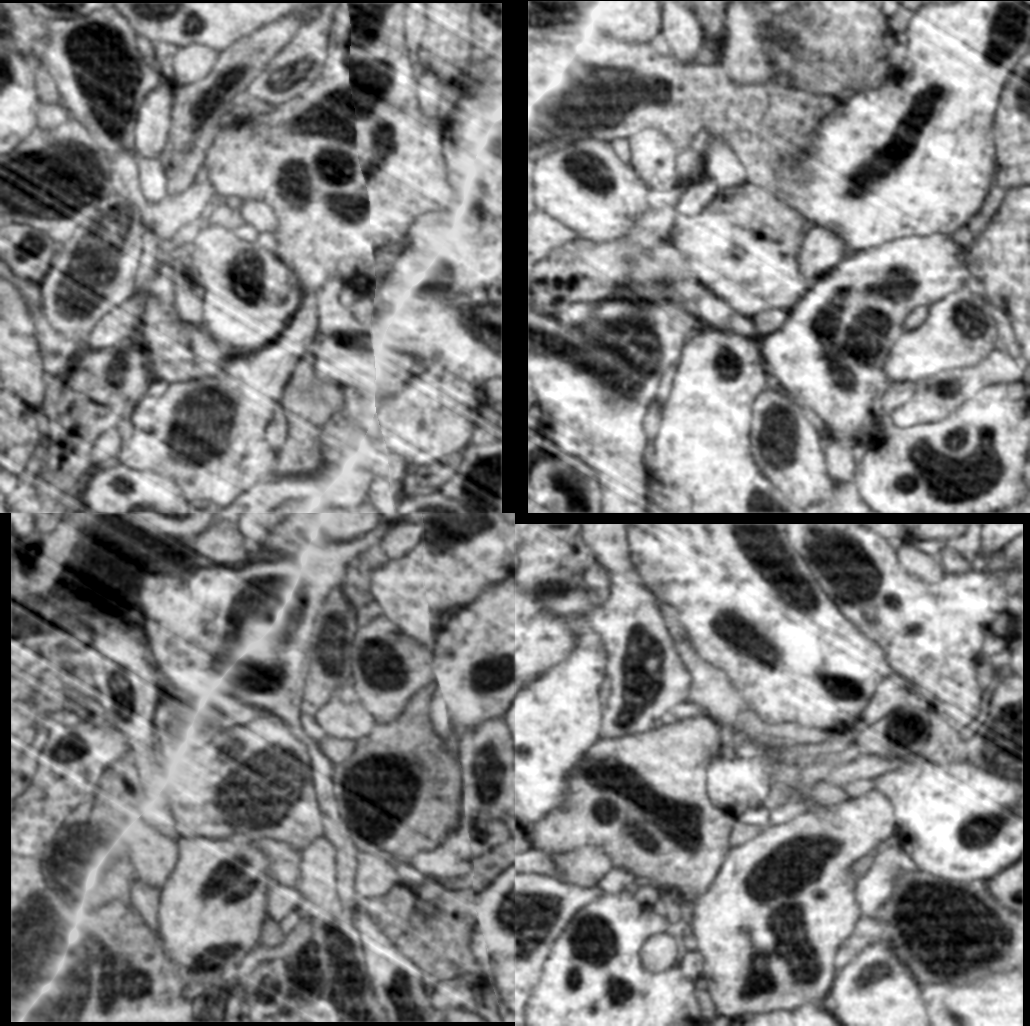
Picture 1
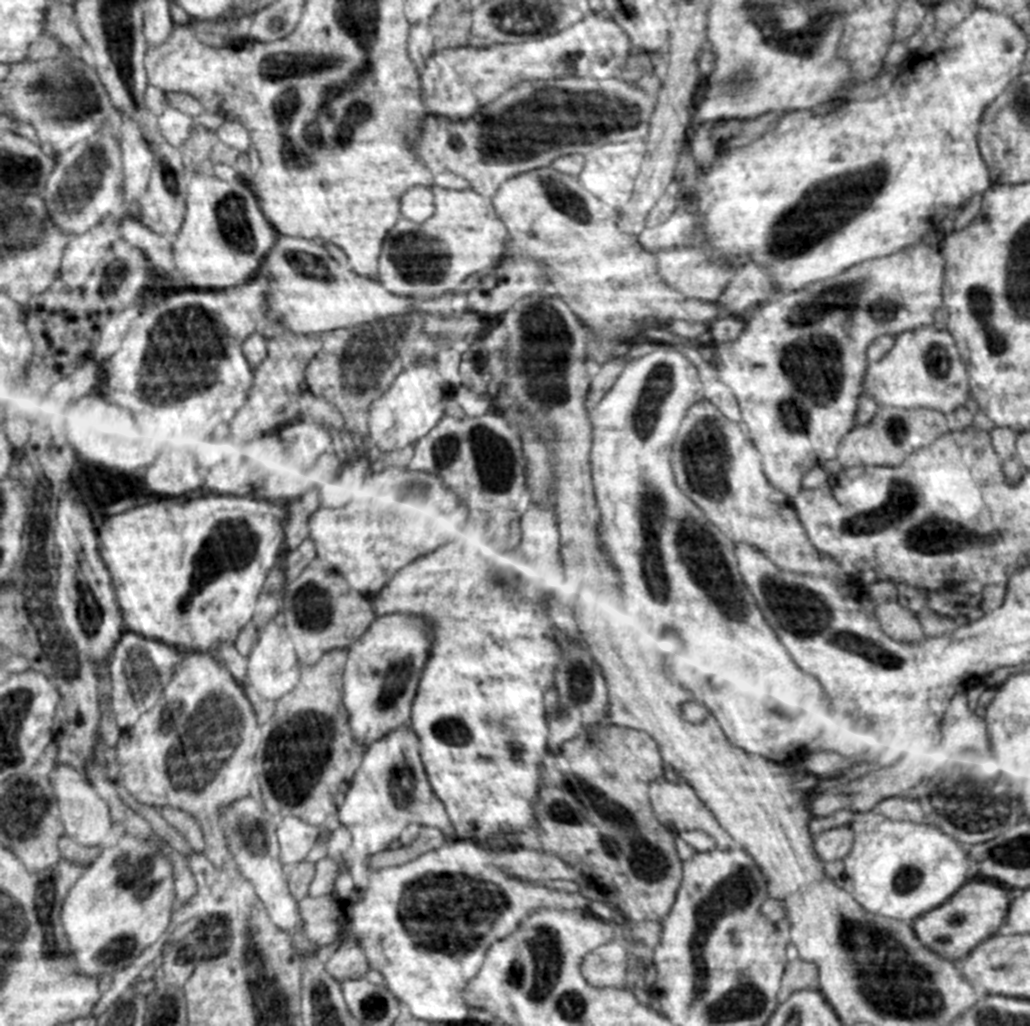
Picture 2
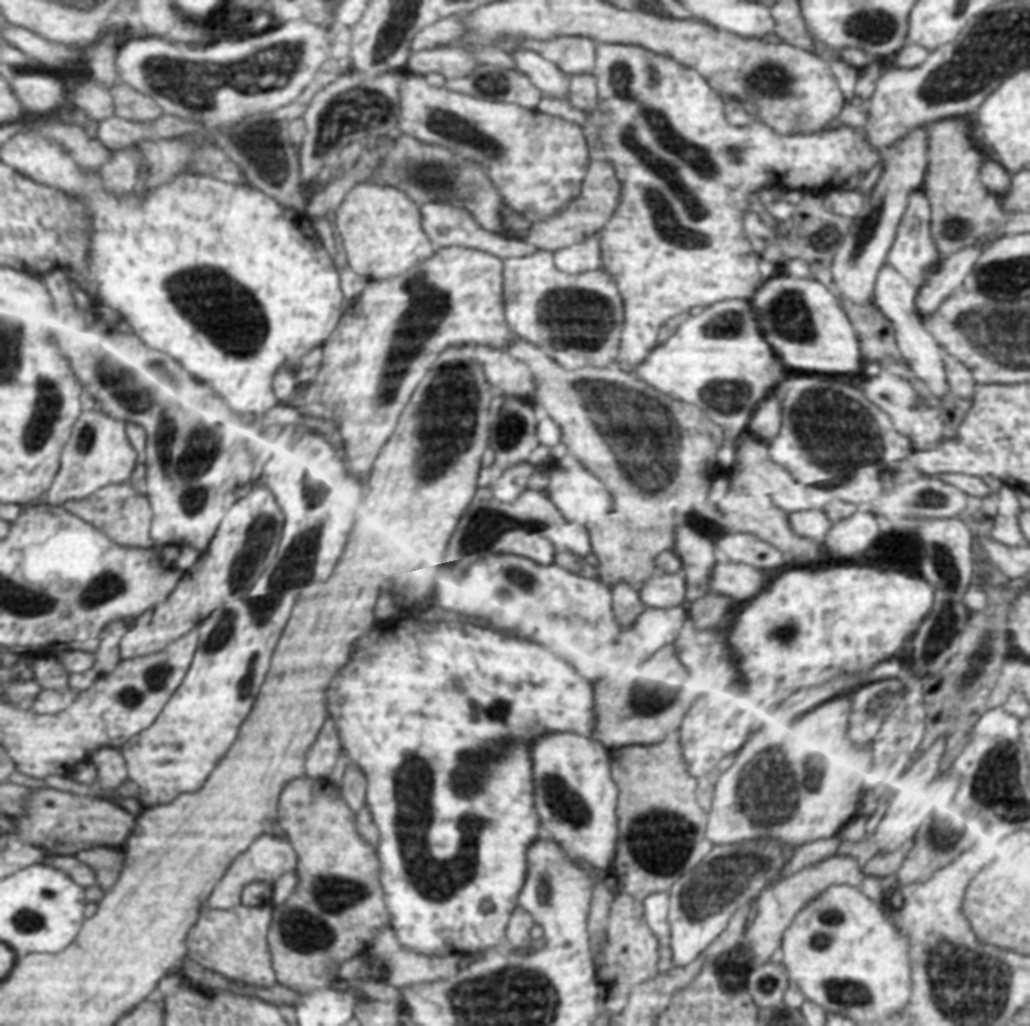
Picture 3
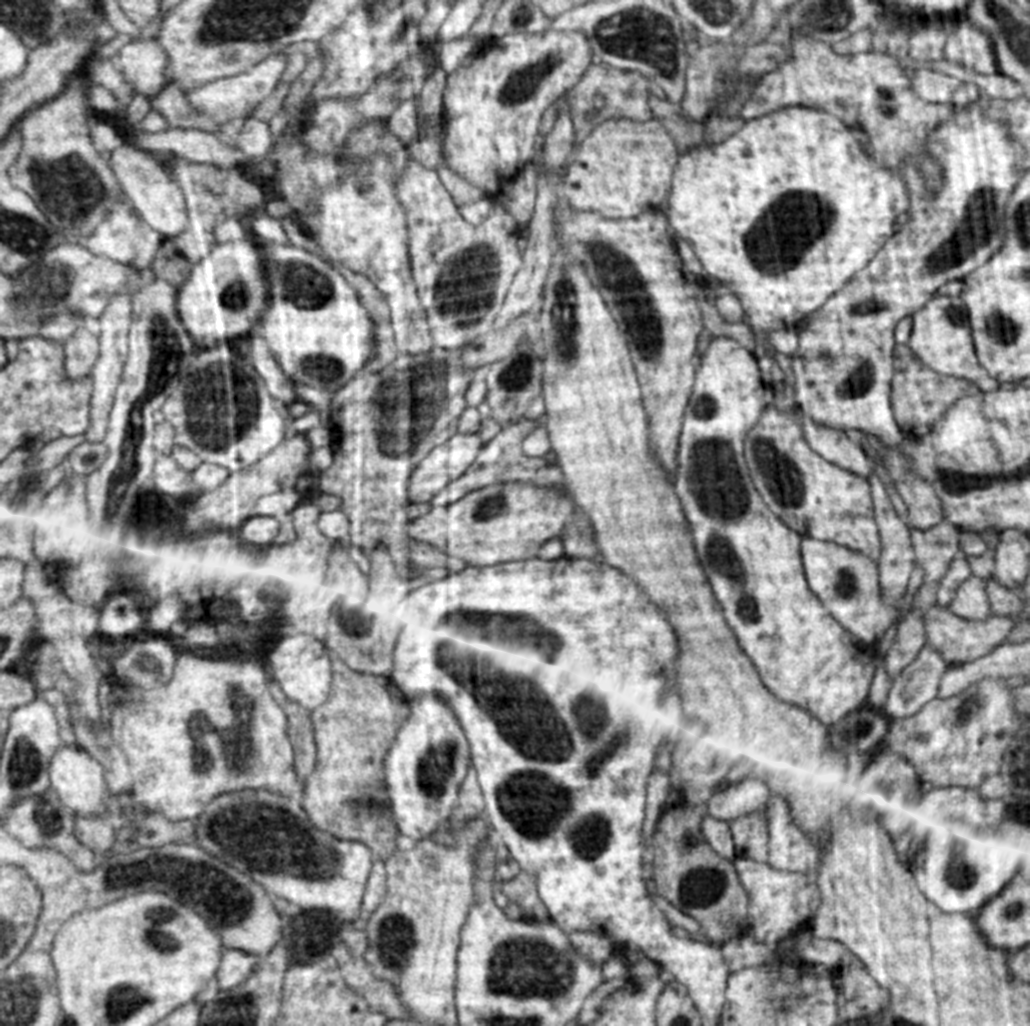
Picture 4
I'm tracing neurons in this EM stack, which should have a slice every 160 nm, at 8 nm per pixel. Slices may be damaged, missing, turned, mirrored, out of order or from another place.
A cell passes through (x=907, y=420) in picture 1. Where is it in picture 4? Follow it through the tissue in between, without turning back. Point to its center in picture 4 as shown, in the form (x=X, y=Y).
(x=920, y=396)

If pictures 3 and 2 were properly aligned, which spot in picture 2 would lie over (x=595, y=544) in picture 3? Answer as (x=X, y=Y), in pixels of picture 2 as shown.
(x=373, y=449)

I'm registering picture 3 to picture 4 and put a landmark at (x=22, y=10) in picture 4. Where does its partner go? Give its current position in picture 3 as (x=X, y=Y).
(x=982, y=61)

